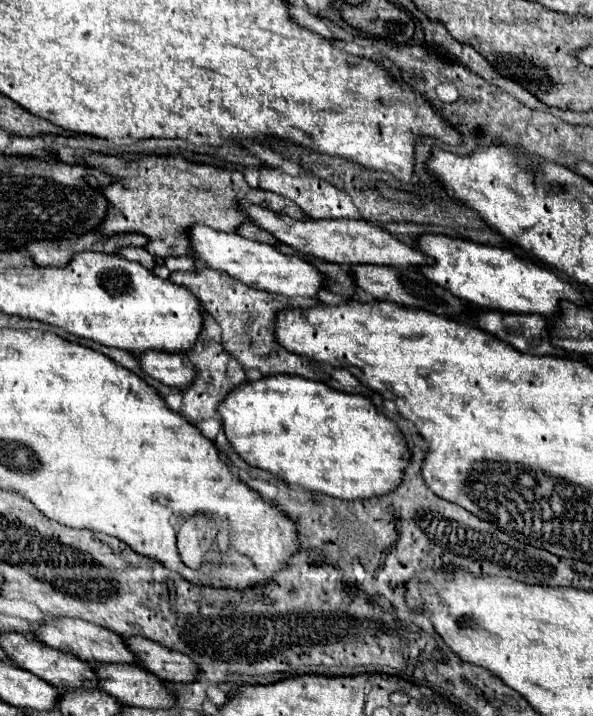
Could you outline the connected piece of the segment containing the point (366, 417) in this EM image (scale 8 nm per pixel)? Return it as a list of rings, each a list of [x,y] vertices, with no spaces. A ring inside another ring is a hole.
[[[276,374],[264,376],[256,382],[244,382],[244,386],[234,388],[218,404],[216,412],[222,418],[222,428],[230,446],[246,464],[266,470],[286,484],[296,484],[310,492],[344,500],[382,496],[400,484],[402,470],[408,464],[408,448],[396,430],[396,424],[378,414],[368,398],[360,394],[346,394],[300,376]]]

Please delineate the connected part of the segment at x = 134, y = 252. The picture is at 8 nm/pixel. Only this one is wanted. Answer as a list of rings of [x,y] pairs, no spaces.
[[[120,248],[120,250],[116,250],[116,254],[118,254],[120,258],[128,258],[128,260],[132,260],[132,262],[138,262],[138,264],[142,264],[142,266],[148,268],[148,270],[152,270],[156,264],[162,264],[162,262],[164,262],[162,258],[152,256],[152,254],[146,252],[144,248]]]

